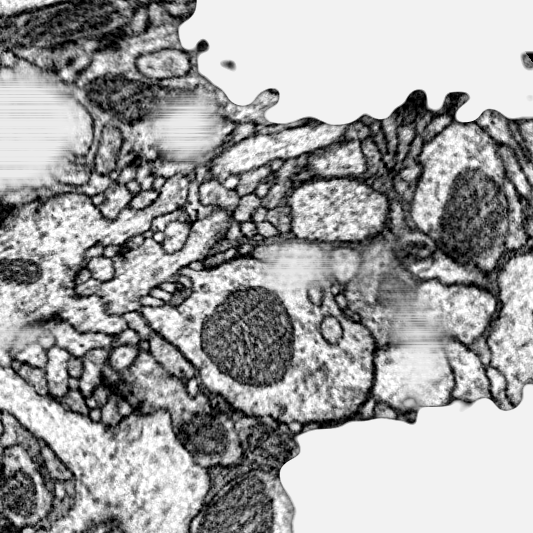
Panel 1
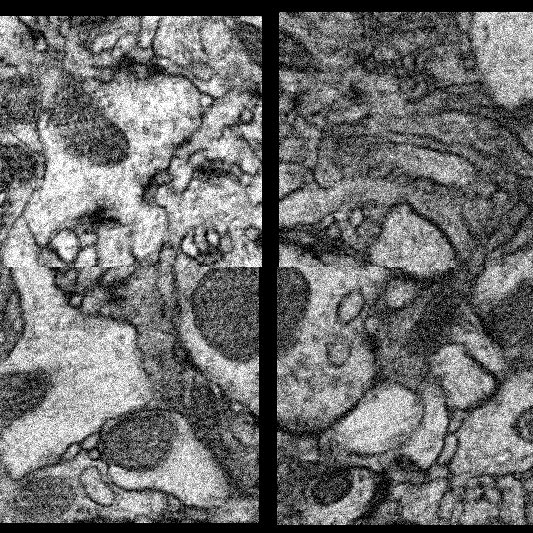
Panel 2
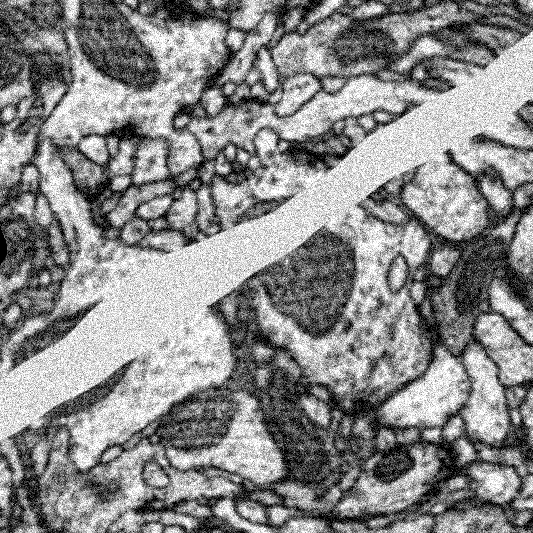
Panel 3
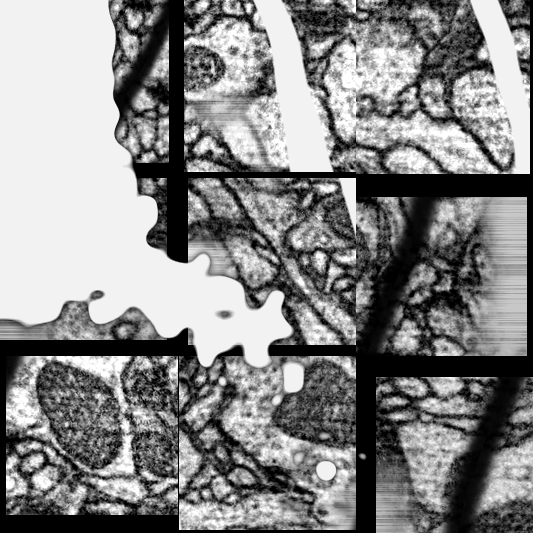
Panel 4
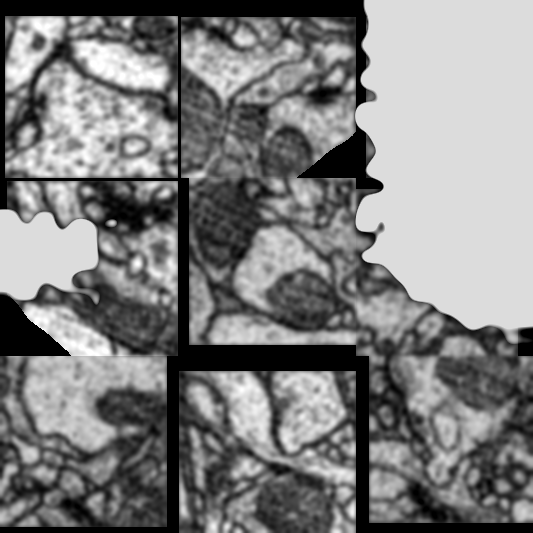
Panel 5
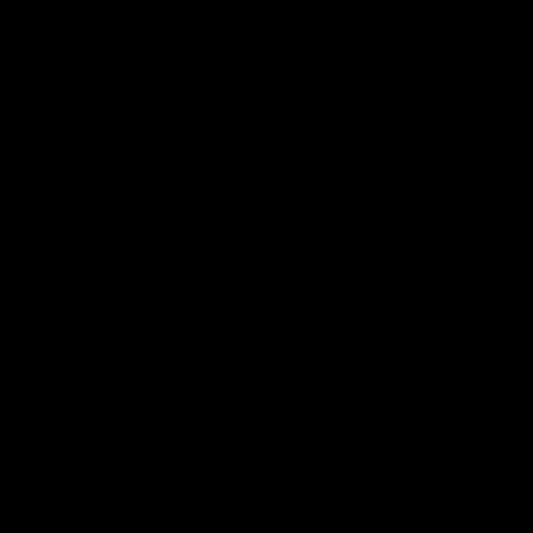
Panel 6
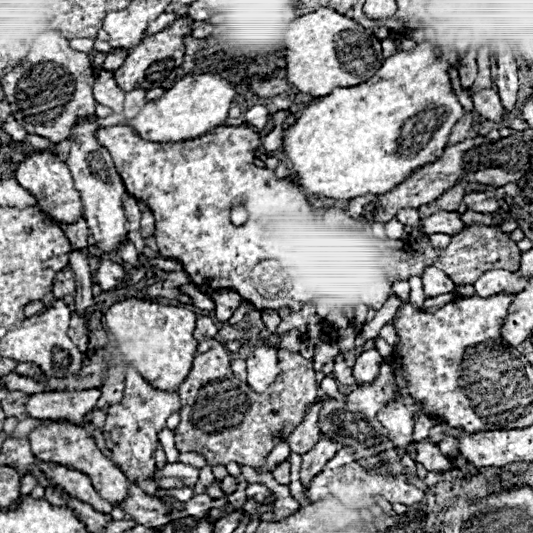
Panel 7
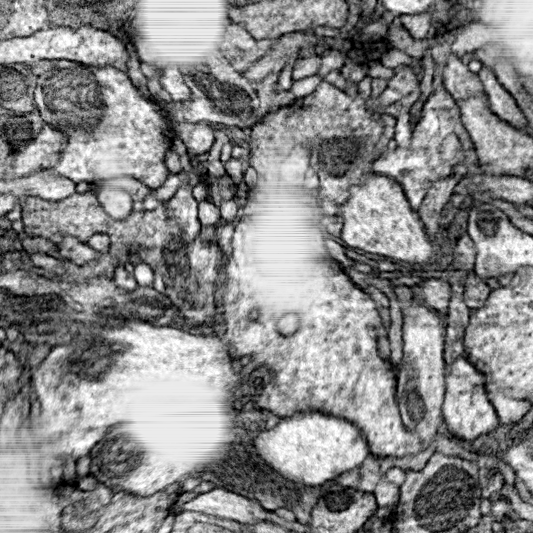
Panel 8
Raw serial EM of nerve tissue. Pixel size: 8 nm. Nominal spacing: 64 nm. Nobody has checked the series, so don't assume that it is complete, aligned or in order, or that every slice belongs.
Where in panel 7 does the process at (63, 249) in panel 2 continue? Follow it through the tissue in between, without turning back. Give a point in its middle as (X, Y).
(491, 282)

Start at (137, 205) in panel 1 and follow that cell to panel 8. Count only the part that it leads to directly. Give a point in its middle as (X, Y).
(335, 131)

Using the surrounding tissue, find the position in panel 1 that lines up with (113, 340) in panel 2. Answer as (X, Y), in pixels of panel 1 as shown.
(152, 436)

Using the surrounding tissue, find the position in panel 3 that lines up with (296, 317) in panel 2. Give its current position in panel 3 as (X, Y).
(349, 289)

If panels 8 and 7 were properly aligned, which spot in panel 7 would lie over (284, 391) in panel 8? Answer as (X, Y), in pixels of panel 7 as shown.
(230, 149)

